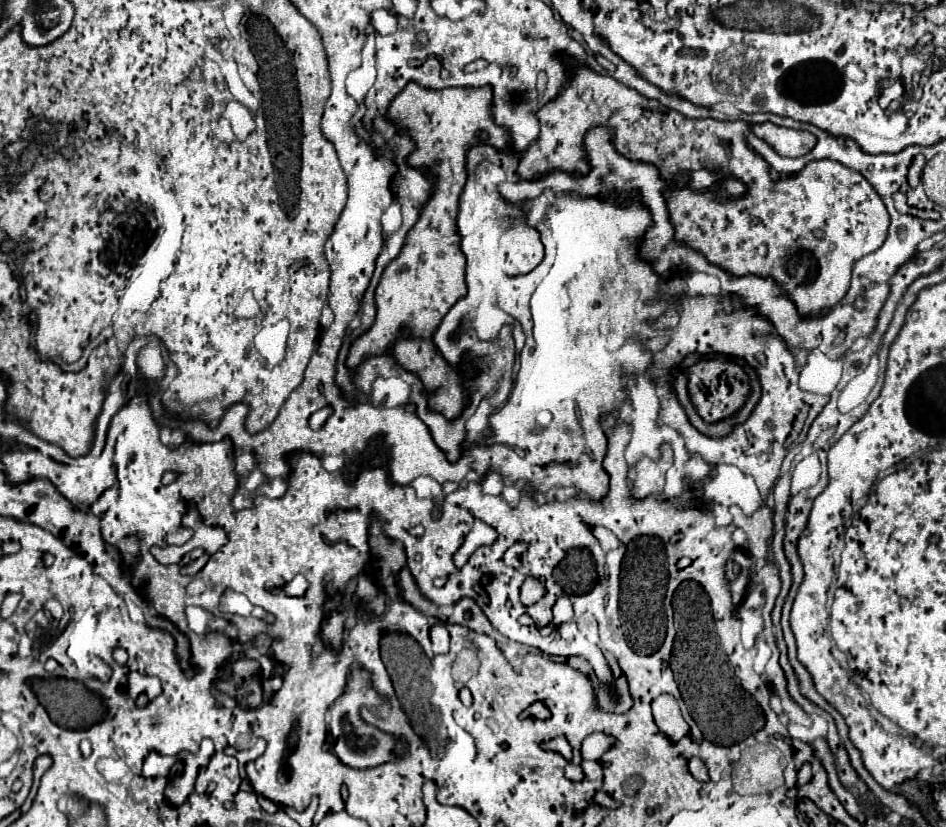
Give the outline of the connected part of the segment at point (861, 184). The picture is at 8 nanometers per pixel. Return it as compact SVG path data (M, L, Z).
M581 70L581 74L577 74L577 78L573 78L573 82L569 82L569 86L565 86L565 90L561 90L561 94L553 102L545 104L537 112L537 116L541 122L541 136L535 144L529 146L525 158L521 158L521 178L535 178L553 168L569 172L577 170L579 174L585 174L589 166L585 166L583 136L591 126L599 124L613 126L617 152L631 160L643 160L661 166L661 170L665 170L665 178L669 178L669 170L677 170L677 166L689 172L701 168L715 170L715 166L721 166L727 176L739 178L747 186L747 194L731 202L715 202L713 192L667 192L667 198L673 198L673 202L669 202L669 210L673 210L673 226L677 226L677 238L681 238L681 242L689 242L689 246L693 246L695 250L701 250L709 262L717 262L719 266L725 266L725 270L733 270L733 274L773 274L773 278L777 278L783 290L793 298L799 314L803 316L817 314L817 310L829 310L829 306L835 306L849 290L853 264L859 258L875 252L887 238L889 214L885 210L885 204L881 202L881 198L877 198L877 192L861 174L833 160L813 160L797 176L773 182L769 178L769 166L765 166L765 160L757 158L757 154L753 154L753 150L745 146L745 134L749 132L745 128L747 122L685 118L683 114L665 108L661 102L641 96L615 78L593 74L593 70Z

